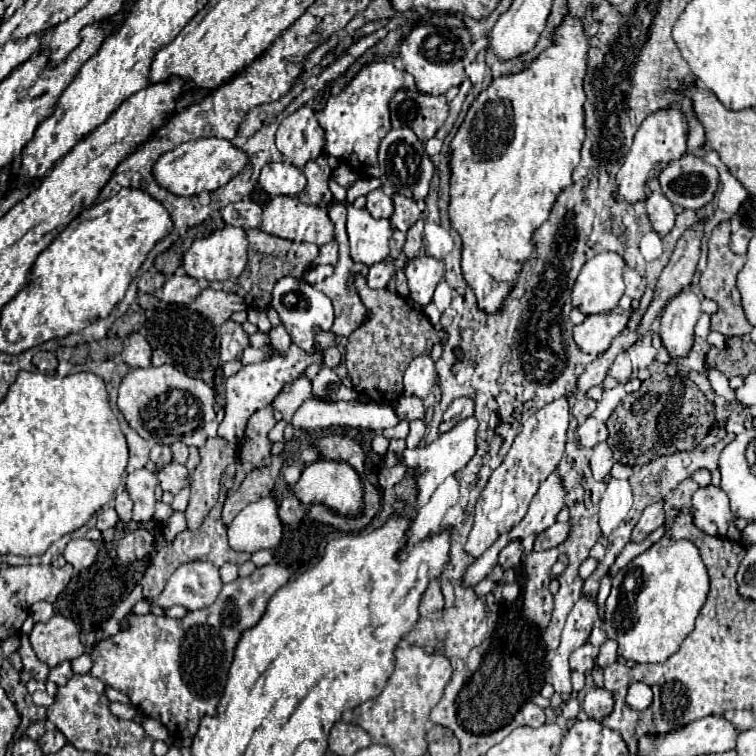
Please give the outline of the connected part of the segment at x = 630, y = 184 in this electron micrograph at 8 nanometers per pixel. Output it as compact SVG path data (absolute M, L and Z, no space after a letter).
M668 108L668 110L660 110L656 114L650 114L642 126L638 128L634 142L630 146L630 152L622 164L622 168L616 174L616 200L624 202L624 204L634 204L646 198L644 186L648 180L658 178L660 172L672 162L682 158L682 154L686 152L686 134L688 134L688 126L686 120L682 116L682 112Z

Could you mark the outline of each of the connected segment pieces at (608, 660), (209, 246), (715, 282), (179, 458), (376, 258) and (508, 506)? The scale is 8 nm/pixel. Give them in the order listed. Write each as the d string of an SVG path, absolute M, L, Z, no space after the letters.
M606 640L602 646L600 646L600 654L598 654L598 658L596 658L596 664L600 666L600 668L606 668L606 666L610 666L612 662L616 662L618 660L618 646L616 646L616 642L612 642L612 640Z
M226 226L206 238L196 240L190 250L184 254L184 270L188 272L188 276L202 280L206 278L208 282L214 280L234 280L242 274L242 270L246 268L248 262L248 238L244 228L234 228L234 226Z
M722 222L712 232L712 236L708 240L708 266L706 266L706 270L702 272L702 278L700 278L700 292L702 292L702 296L712 298L712 300L718 302L718 312L712 316L712 330L718 330L718 332L722 332L724 336L730 338L730 336L750 334L752 324L748 322L748 318L744 314L744 308L742 308L742 302L740 302L740 292L736 288L736 276L742 270L746 258L738 256L738 254L732 254L728 242L730 242L730 222Z
M176 442L170 448L172 448L172 460L178 462L178 464L186 464L186 460L188 460L188 446L184 446L182 442Z
M350 204L347 206L346 230L350 236L350 254L356 262L372 266L388 258L388 240L392 236L388 220L376 220L366 208L356 210Z
M558 398L550 404L546 404L542 410L532 414L524 424L520 434L516 436L510 452L506 454L504 462L492 472L492 478L488 480L486 488L482 490L478 502L476 502L476 514L474 514L474 526L470 530L468 542L464 544L464 550L478 558L486 548L494 544L494 540L508 532L512 526L516 526L532 500L532 496L538 492L540 482L552 474L564 454L566 444L566 430L570 420L570 408L566 398Z

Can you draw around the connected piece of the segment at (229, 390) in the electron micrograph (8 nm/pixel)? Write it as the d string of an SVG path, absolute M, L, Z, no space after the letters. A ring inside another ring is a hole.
M318 326L314 328L314 342L316 342L316 348L312 352L306 352L302 350L300 346L296 346L294 342L290 344L286 356L282 354L274 354L262 362L256 362L256 364L248 364L248 366L242 366L240 372L236 372L234 376L230 376L226 380L226 416L218 428L218 436L226 438L228 442L240 442L244 438L244 428L246 428L246 422L248 418L256 412L256 410L262 410L266 406L272 404L272 400L282 392L284 386L292 384L298 376L304 374L304 370L314 364L314 362L322 362L324 360L324 350L330 348L330 346L336 346L338 344L338 336L332 332L332 330L320 330Z

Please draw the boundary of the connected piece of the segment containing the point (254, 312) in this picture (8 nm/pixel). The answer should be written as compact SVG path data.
M250 308L250 310L248 310L248 322L254 324L254 326L256 326L260 332L264 332L264 334L268 334L268 332L272 330L272 324L270 324L270 320L268 320L268 316L266 316L266 310Z

